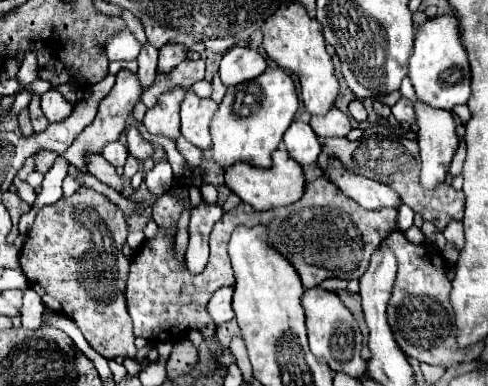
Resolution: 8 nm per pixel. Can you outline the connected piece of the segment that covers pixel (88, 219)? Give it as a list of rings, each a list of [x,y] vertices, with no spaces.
[[[79,190],[71,196],[61,196],[55,204],[43,206],[19,250],[21,270],[27,276],[29,288],[33,288],[45,306],[57,314],[71,318],[85,340],[107,360],[115,356],[135,356],[135,336],[133,326],[125,318],[125,278],[129,276],[129,260],[123,256],[123,246],[127,240],[127,222],[121,210],[109,202],[103,194],[91,194],[91,190]]]

